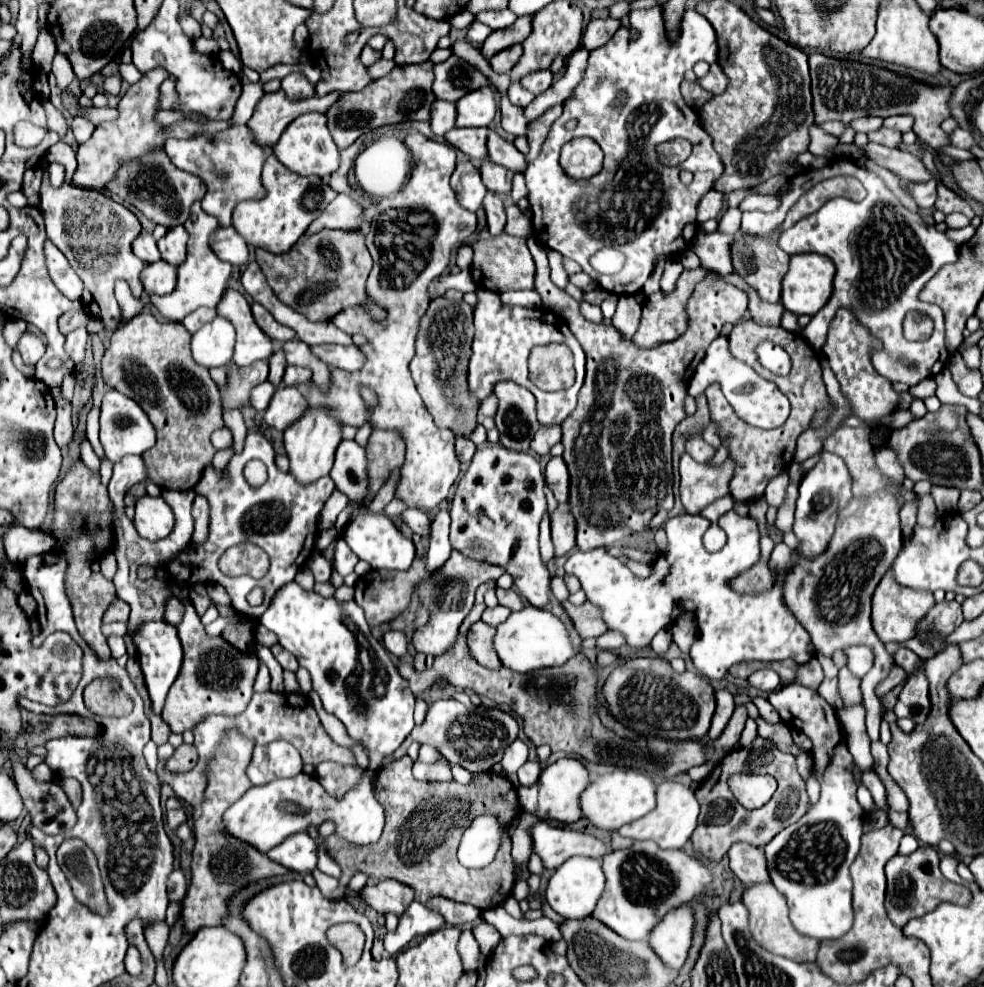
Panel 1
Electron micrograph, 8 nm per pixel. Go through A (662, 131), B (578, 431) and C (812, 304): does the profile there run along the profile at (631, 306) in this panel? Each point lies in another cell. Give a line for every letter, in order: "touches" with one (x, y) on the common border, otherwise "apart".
A: touches (626, 294)
B: touches (619, 334)
C: apart

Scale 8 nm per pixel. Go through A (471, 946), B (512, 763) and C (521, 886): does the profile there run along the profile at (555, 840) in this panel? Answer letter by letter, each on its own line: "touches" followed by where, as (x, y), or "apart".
A: apart
B: apart
C: apart

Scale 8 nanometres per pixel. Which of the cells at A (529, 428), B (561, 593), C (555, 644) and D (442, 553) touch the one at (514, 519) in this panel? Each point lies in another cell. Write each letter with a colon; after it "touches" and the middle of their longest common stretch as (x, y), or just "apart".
A: touches (512, 450)
B: touches (551, 588)
C: touches (535, 606)
D: touches (449, 530)

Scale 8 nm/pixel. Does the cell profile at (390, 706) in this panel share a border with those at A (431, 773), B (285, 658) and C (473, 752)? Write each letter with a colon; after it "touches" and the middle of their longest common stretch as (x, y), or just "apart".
A: apart
B: touches (290, 654)
C: touches (407, 736)

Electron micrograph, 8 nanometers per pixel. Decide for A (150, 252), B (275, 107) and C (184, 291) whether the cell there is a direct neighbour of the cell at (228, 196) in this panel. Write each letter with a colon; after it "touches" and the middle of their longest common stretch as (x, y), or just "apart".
A: apart
B: touches (254, 137)
C: touches (210, 213)

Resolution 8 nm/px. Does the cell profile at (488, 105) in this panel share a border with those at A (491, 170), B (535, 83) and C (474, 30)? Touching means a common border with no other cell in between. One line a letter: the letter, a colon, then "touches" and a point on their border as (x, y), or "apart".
A: apart
B: apart
C: apart

